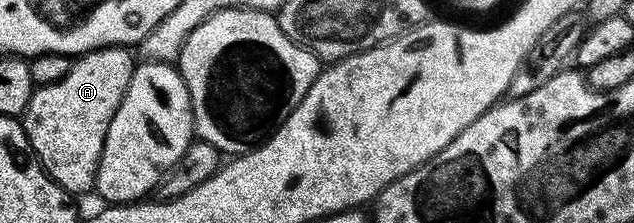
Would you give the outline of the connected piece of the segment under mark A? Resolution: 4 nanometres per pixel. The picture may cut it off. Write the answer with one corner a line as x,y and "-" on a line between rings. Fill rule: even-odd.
103,46
81,54
56,83
37,85
26,104
22,115
26,140
30,140
30,148
40,167
68,194
91,195
95,191
98,164
102,160
106,132
110,132
110,120
114,120
114,112
118,112
118,104
122,104
122,96
126,96
126,88
138,65
134,54
132,59
132,54
133,51
126,46

